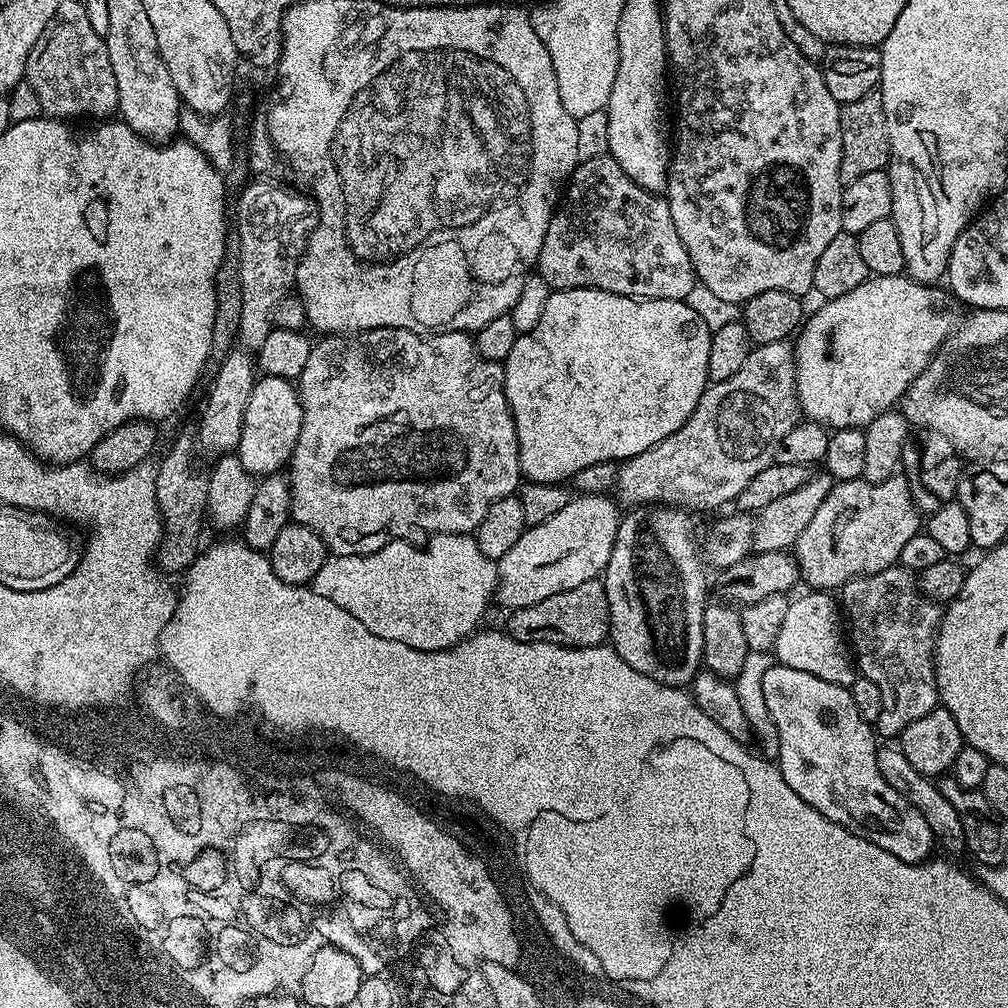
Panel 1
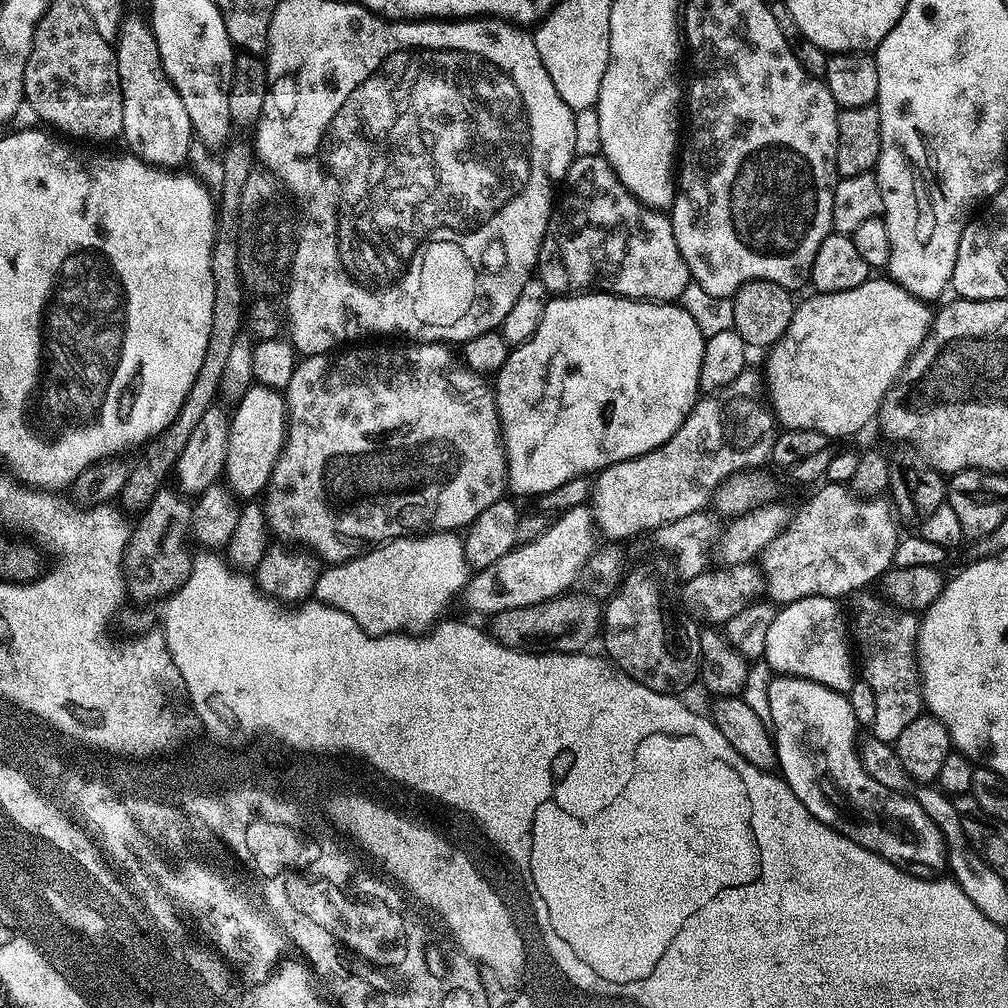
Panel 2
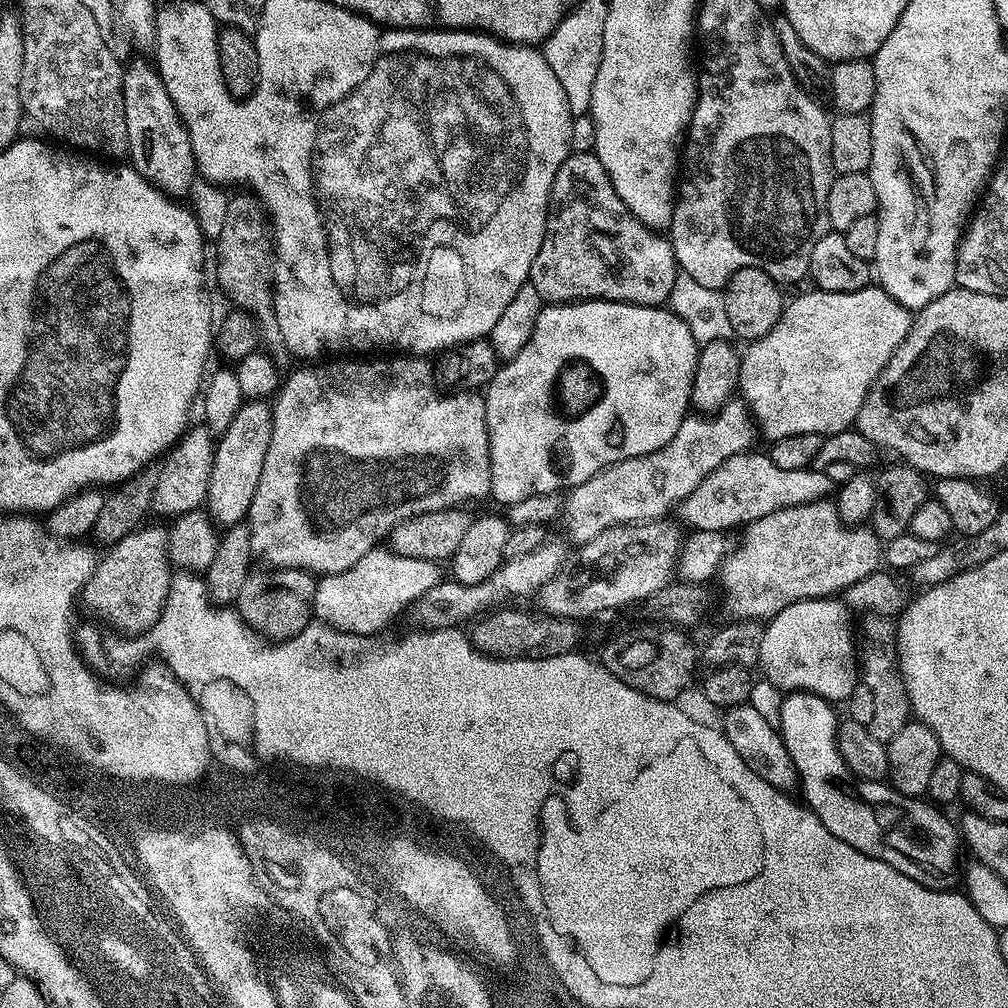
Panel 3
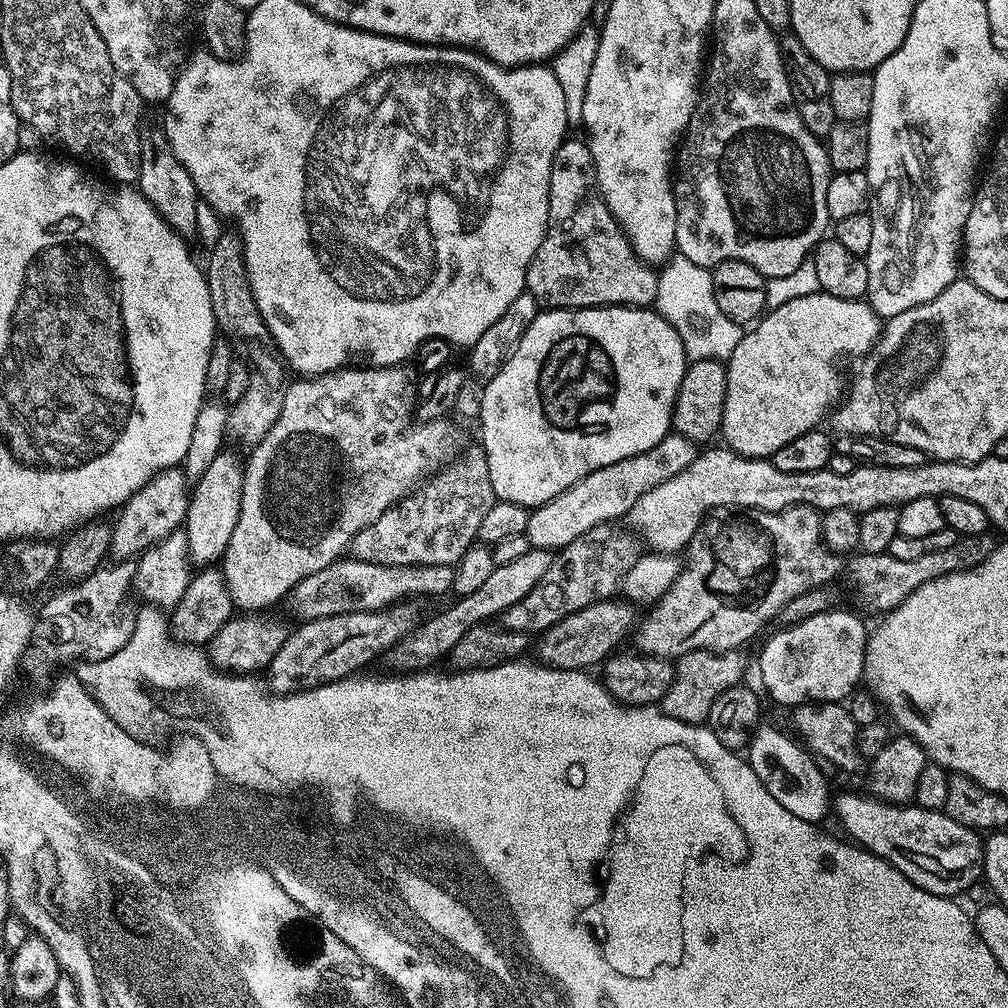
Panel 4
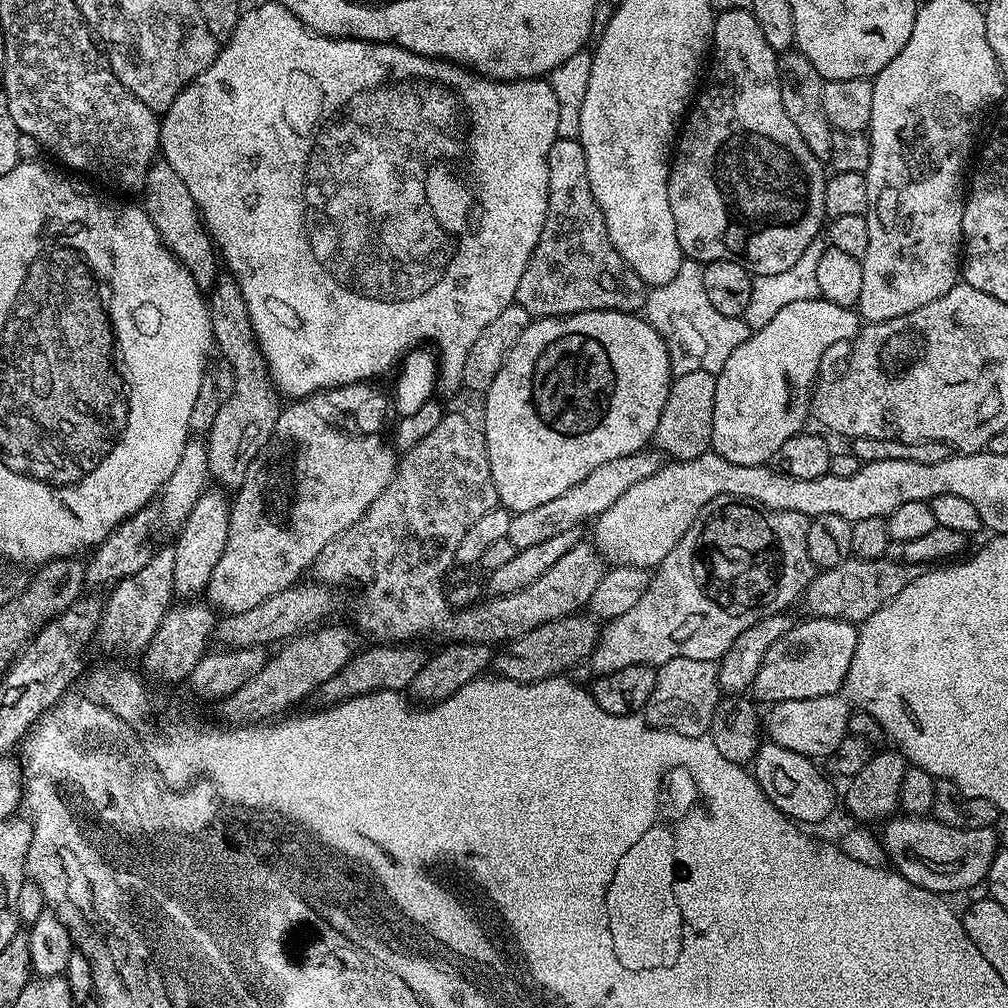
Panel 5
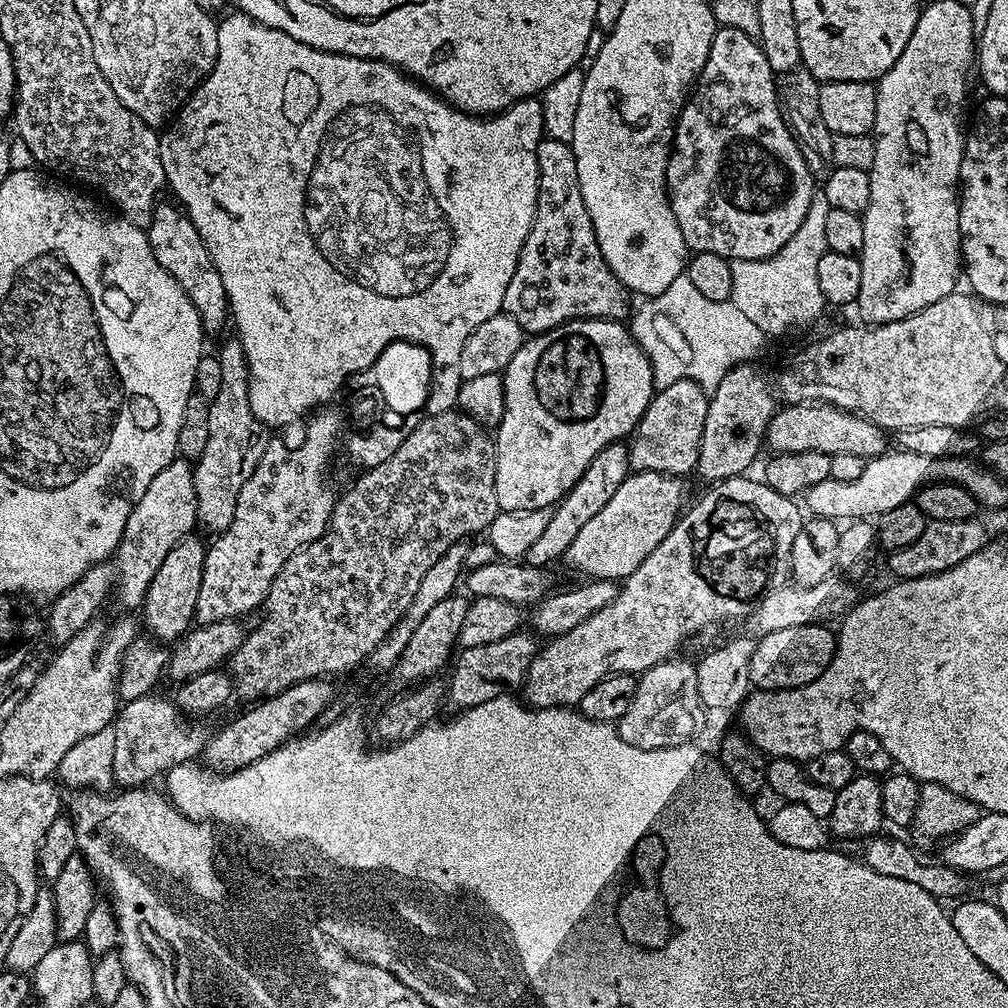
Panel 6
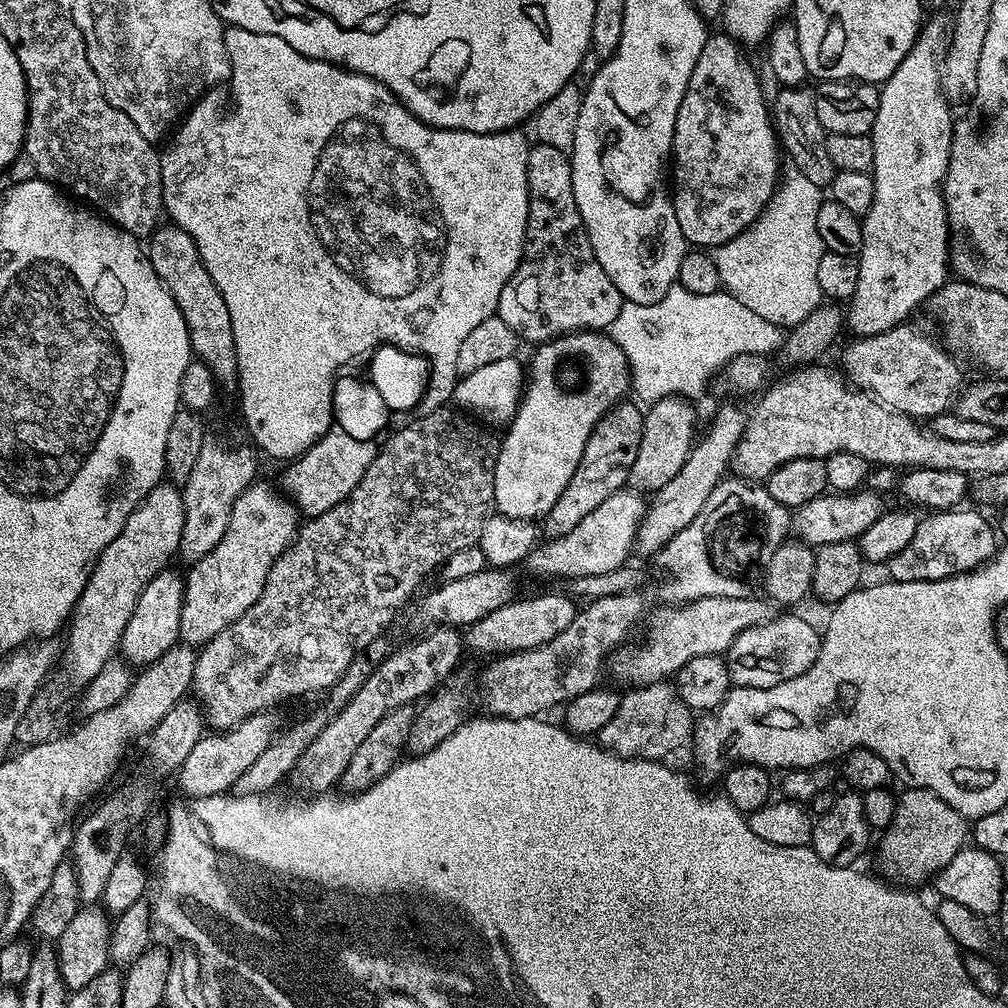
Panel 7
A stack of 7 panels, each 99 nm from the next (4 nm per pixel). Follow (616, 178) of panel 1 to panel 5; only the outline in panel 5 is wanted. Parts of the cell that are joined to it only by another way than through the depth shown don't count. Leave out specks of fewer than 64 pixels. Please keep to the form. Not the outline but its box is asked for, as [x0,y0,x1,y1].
[515,139,646,318]

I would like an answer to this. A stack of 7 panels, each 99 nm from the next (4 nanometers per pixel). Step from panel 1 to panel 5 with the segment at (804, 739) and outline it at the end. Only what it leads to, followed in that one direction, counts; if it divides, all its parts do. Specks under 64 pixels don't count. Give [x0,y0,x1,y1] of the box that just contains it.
[882,815,998,894]

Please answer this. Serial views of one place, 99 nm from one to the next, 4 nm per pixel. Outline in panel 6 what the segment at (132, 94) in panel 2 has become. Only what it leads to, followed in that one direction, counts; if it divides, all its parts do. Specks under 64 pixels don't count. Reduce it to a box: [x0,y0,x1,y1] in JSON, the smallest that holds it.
[147,203,230,333]

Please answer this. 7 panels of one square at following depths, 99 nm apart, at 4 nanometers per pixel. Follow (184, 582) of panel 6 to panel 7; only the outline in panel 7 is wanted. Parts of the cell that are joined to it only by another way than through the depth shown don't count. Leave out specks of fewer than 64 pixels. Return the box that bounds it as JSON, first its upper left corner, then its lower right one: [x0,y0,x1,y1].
[118,570,184,666]

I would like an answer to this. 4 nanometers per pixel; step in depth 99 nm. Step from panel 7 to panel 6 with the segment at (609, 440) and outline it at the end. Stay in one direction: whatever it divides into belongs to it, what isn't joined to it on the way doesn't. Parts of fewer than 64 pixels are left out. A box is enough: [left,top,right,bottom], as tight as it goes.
[523,442,630,568]

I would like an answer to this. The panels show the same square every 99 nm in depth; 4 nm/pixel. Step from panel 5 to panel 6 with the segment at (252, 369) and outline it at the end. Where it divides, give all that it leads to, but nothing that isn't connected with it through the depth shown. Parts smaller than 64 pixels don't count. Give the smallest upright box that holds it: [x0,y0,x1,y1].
[192,339,266,534]

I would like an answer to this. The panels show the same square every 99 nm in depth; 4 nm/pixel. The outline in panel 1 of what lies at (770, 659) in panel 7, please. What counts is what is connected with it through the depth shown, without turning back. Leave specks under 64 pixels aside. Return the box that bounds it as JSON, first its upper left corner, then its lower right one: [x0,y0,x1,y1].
[774,590,858,688]

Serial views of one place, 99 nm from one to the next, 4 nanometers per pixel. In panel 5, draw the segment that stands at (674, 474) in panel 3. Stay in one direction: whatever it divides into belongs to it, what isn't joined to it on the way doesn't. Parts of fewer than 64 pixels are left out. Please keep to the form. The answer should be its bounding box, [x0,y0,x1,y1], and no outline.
[508,450,662,549]

